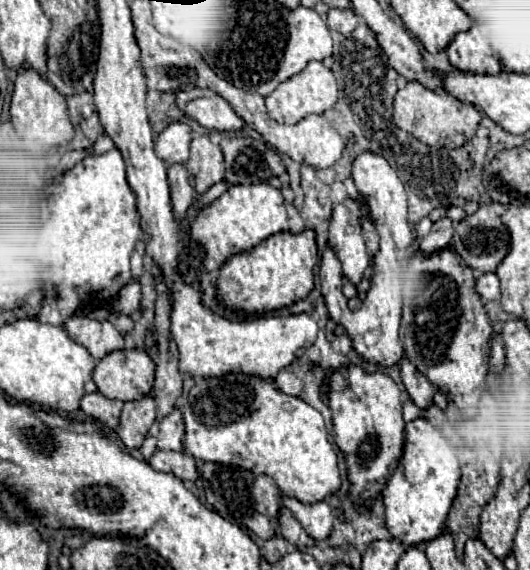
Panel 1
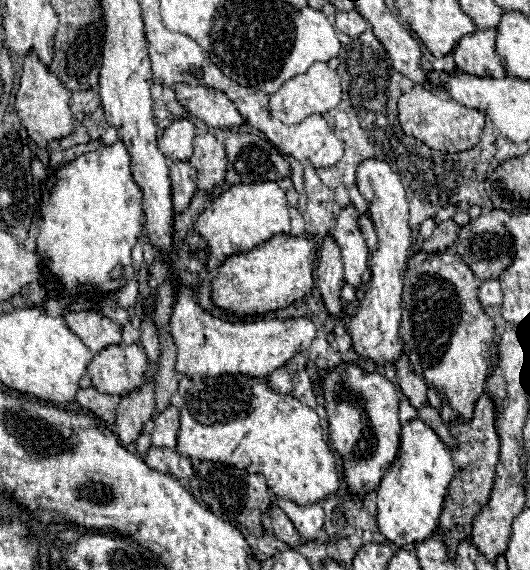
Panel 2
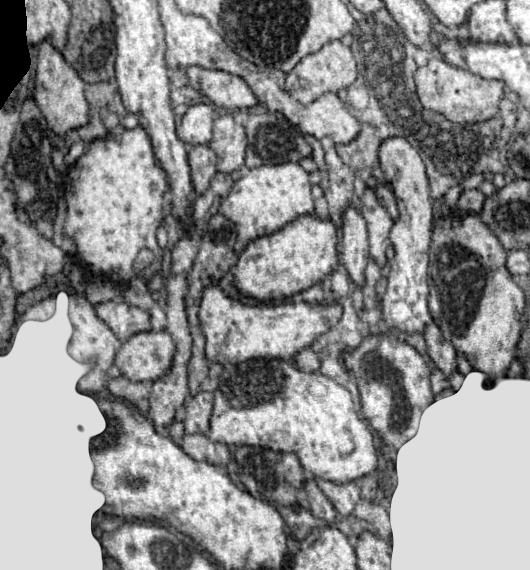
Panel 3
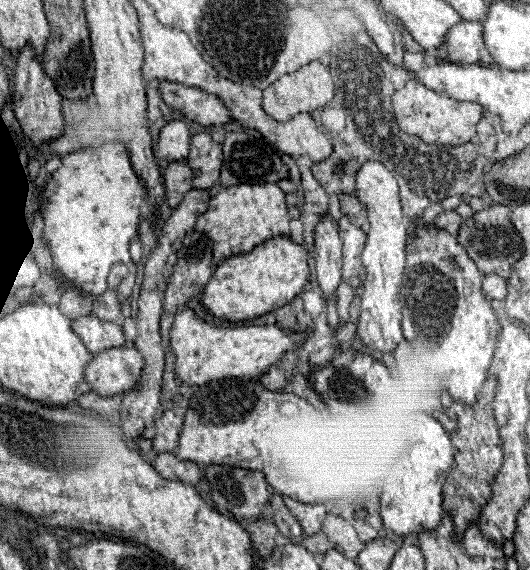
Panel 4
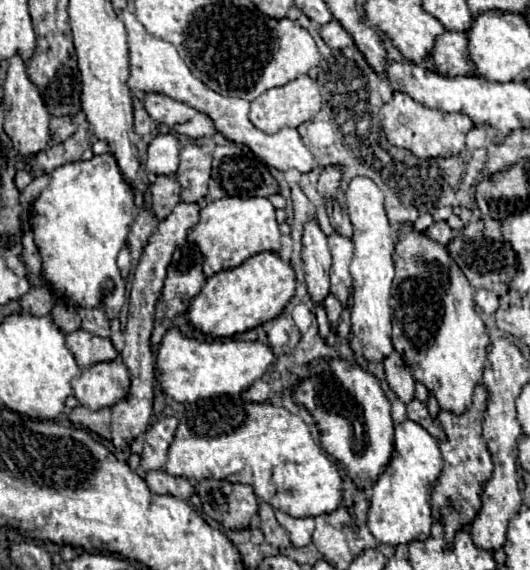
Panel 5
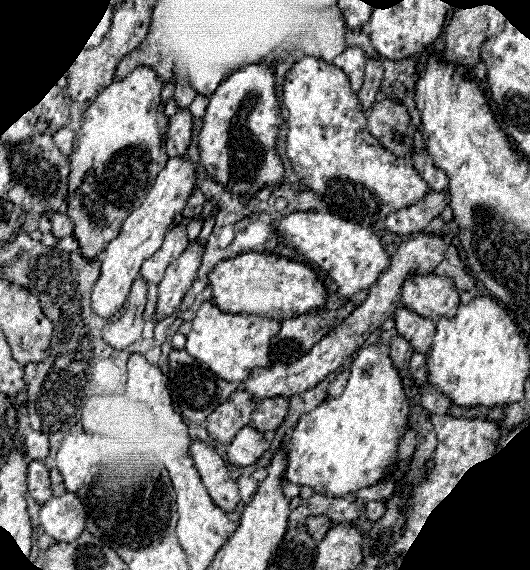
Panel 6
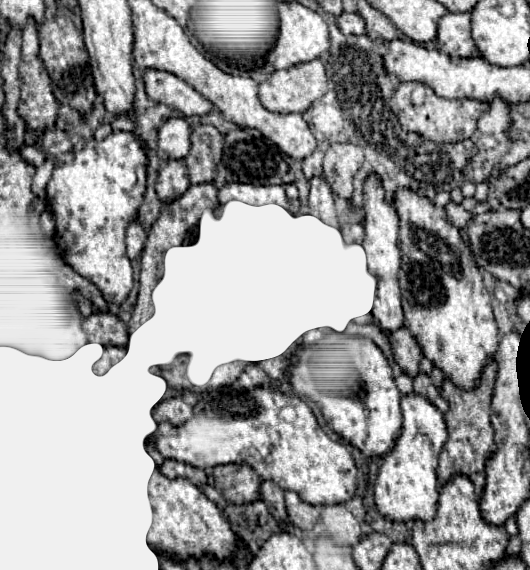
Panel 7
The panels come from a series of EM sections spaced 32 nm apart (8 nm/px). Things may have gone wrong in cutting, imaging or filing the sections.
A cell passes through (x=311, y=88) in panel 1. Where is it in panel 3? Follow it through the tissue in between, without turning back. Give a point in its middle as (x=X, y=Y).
(x=333, y=69)

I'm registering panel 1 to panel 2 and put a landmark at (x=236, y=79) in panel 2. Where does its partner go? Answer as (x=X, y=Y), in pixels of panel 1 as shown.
(x=230, y=80)

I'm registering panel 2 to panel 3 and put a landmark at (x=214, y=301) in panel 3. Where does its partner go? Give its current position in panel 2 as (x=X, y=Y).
(x=186, y=317)

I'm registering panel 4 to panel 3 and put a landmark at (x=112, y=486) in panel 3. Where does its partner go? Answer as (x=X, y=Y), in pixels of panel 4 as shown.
(x=81, y=501)

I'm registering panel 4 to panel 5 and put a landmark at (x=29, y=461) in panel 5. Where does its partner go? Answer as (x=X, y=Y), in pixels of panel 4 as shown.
(x=39, y=446)

